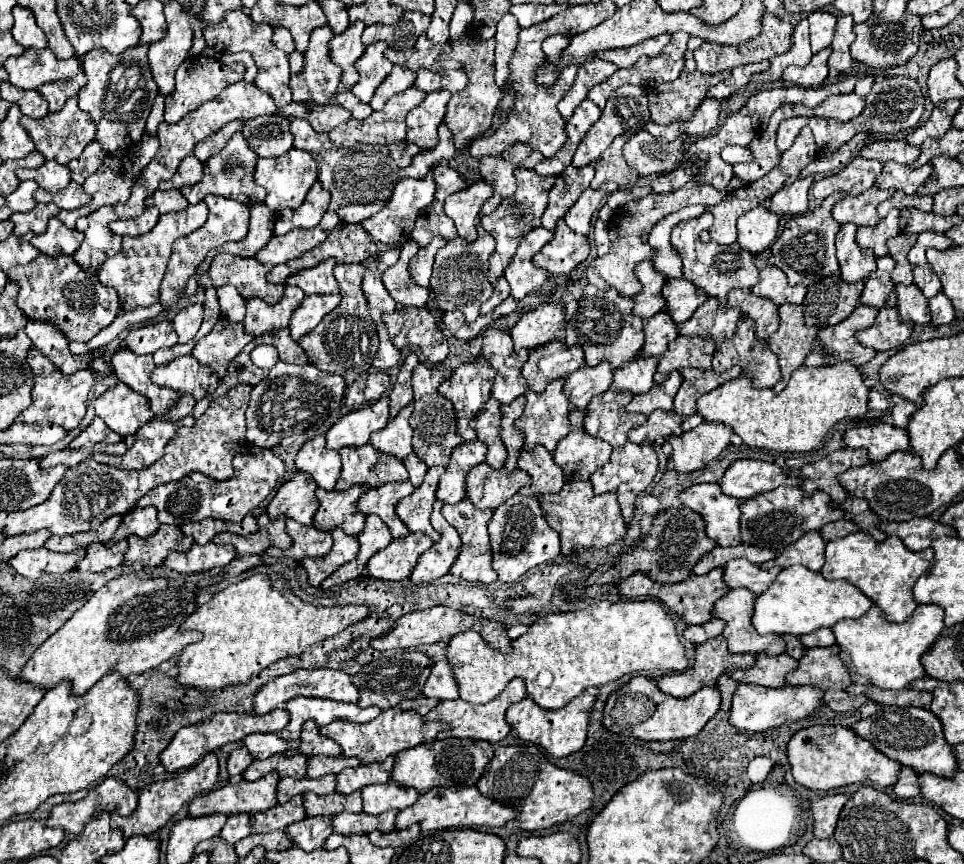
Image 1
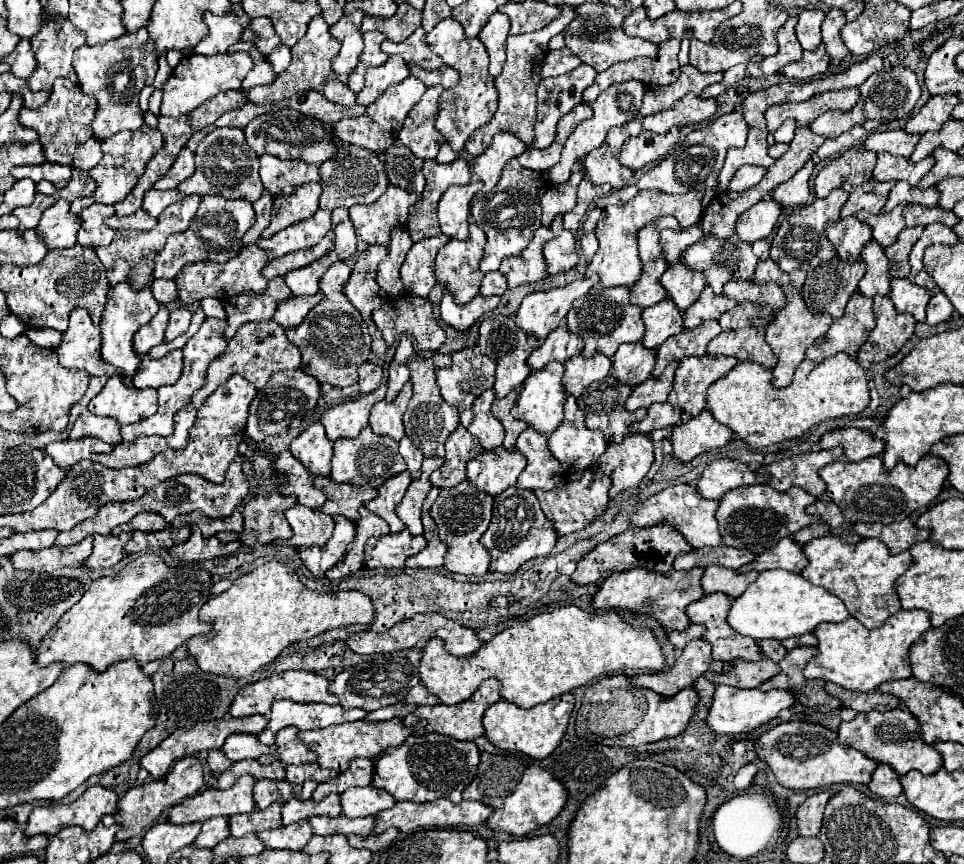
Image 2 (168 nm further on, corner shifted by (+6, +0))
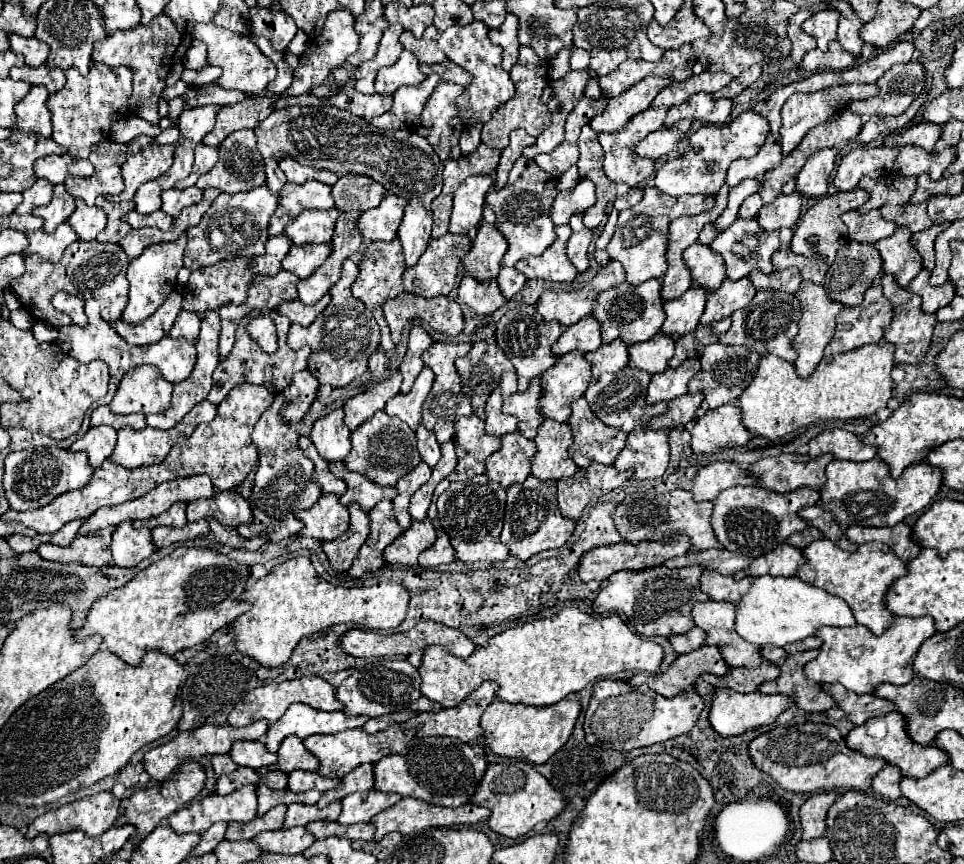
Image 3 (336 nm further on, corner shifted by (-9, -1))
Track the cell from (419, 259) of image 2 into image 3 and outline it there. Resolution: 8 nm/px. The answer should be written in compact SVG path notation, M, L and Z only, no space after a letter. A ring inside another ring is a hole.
M447 233L441 239L431 239L427 251L421 255L419 263L403 273L403 285L405 291L421 295L421 297L439 297L439 295L449 295L451 289L455 287L455 279L459 273L459 263L463 253L471 247L471 239L467 235L453 235Z

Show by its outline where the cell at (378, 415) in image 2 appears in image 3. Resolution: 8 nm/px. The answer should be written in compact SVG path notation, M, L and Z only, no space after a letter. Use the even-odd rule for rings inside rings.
M423 367L423 371L419 373L419 377L415 379L413 389L407 395L395 395L391 397L391 401L387 401L387 415L397 417L401 421L405 421L413 431L417 431L419 423L421 423L421 405L425 401L425 397L429 395L433 385L433 373Z

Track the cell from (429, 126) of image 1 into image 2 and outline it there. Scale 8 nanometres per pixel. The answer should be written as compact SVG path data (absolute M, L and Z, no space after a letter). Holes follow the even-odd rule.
M430 86L426 88L420 102L408 112L404 126L398 134L398 140L408 146L418 158L428 160L436 158L440 146L444 144L444 138L440 132L436 132L436 116L438 116L438 98L444 88Z

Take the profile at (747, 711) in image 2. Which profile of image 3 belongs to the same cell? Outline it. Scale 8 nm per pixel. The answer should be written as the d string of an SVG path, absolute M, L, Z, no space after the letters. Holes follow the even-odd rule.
M719 687L713 693L713 705L711 705L709 721L721 737L733 737L733 735L743 735L745 731L775 723L777 717L791 705L793 705L793 699L789 699L785 695L763 695L759 691L745 695L745 693L737 693L733 689L727 689L727 687L723 687L723 689Z

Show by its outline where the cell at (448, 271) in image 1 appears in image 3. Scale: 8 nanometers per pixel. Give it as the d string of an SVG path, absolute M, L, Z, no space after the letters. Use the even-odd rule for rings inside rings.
M483 223L477 231L475 241L471 243L471 249L463 255L461 263L477 281L489 281L497 277L505 251L505 237L493 225Z

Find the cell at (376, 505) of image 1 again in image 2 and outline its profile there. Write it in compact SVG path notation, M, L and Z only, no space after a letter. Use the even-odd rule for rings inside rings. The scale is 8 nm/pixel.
M404 470L404 472L400 472L398 476L388 478L388 480L378 488L378 496L376 496L374 500L370 500L370 502L364 504L370 512L374 512L374 514L378 514L382 520L386 520L392 532L404 530L402 520L396 516L396 506L400 504L400 500L402 500L402 496L404 496L404 492L408 490L410 482L412 482L412 476L410 476L410 480L408 480L408 470Z

